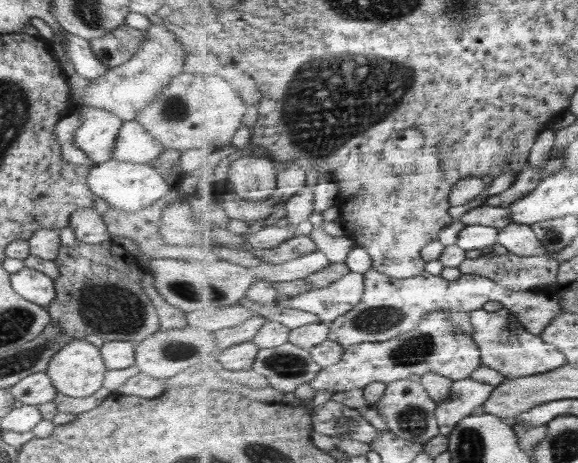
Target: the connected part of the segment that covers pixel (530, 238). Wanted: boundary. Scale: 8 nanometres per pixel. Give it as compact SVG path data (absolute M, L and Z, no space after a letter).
M509 224L501 229L498 243L509 251L525 257L544 256L551 253L551 250L543 244L542 239L539 239L534 227L530 225Z

